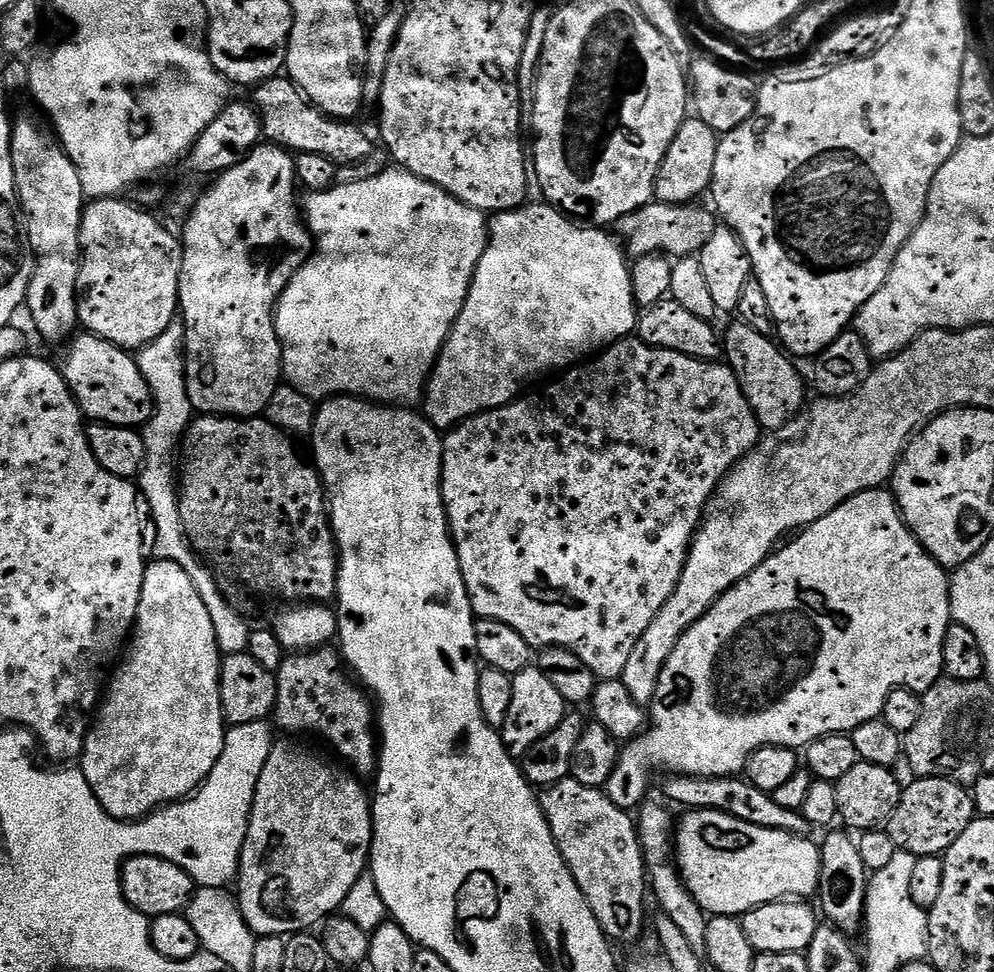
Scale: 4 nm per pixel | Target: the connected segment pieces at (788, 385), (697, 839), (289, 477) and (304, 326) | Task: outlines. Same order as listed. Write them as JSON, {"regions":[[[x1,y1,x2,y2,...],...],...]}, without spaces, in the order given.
{"regions":[[[735,322,722,332,722,356,746,394,761,429,784,428,805,407,804,380,772,336,763,336,749,324]],[[688,810,674,828,674,864,692,892,694,902,713,916,743,917,745,912,785,898,812,898,820,890,820,849,817,841,794,832,770,830,714,810]],[[200,414,186,429,186,435,182,440,184,480,182,476,178,484,182,526,188,535,192,551,207,561,225,593,245,592,248,596,281,596,284,602,328,602,336,595,336,575,340,569,340,557,336,551,336,537,332,534,324,481,315,467,309,461,308,464,304,461,304,456,296,449,295,443,297,444,297,441,289,433,274,426,267,418,233,418]],[[392,166,389,172,380,172,377,176,368,176,365,180,352,180,349,184,343,184,343,182,337,183,335,186,328,188,324,192,308,192,305,195,305,200,302,200,302,212,306,217,306,223,308,231,312,233,314,240,314,251,307,264,303,268,296,271,295,278,289,282,286,286,286,290,280,296,279,302,276,304,276,337,280,339,280,362,282,365,282,376,285,381,291,387,296,388,302,394,306,394,311,398,313,402,323,402,334,396,359,396,367,398,377,404,383,404,385,406,412,406,412,404,423,397,428,387,428,377,432,375,432,368,436,365,436,359,440,357,440,351,442,346,446,342,446,338,450,334,450,330,454,326,454,322,458,318,458,314,462,314,462,306,466,302,468,297,468,291,472,285,472,279,476,273,476,267,478,262,482,258,484,248,488,245,488,225,489,221,486,219,485,213,479,208,471,208,466,206,458,198,454,198,446,190,442,190,438,186,434,186,430,182,426,182,422,178,418,178,412,172,405,172,403,168,399,166]]]}

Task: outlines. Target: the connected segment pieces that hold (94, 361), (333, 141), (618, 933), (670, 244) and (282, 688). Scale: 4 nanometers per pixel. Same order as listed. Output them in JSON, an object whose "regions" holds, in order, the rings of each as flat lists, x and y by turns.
{"regions":[[[76,334,67,341,68,353,64,356,64,364,62,363,62,371,64,380,68,384,68,389,72,391,72,397,75,398,77,406,81,413,89,421,97,424,113,424,114,426,122,426,123,428,139,429,147,424,148,419,152,417,152,391,146,382,146,378,142,378,142,370,138,363,137,357,131,351,119,348,116,344,111,344,100,339,99,336,91,334]],[[287,75,272,76,254,89,253,104,263,118,264,140,289,152,309,152,330,158,337,166,360,164,372,156,372,140,352,120,333,120,325,116]],[[571,778,547,785,538,799,558,850,574,882,578,882,578,890,590,902,594,918,598,918,609,940,634,943,644,932,640,891,646,888,644,855,635,819,628,817,624,813,627,811,610,799,607,791,582,786,582,782]],[[695,203,645,204,638,211,632,212,619,221,618,229,620,228,621,232,619,235,630,249,631,255,636,258,652,253,663,253,672,258,697,255,706,246,710,234,714,234,718,220,711,211,708,213,706,209,696,207]],[[335,647,313,648,310,652,297,652,285,655,280,669,275,672,276,706,274,721,277,729,285,728,285,733,309,732,312,736,321,736,342,759,343,763,357,777,371,777,378,763,378,725,374,715,374,704,369,693,342,667,342,657]]]}

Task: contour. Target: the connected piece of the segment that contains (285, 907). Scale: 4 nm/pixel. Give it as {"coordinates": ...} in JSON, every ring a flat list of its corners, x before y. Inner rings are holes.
{"coordinates":[[277,739,273,743,270,758,266,758,266,766,262,766,262,778,258,778,240,855,240,909,257,937,287,937,312,930,329,916,339,913,354,882,365,875,372,855,372,805,369,793,364,793,360,785,363,783,351,771,335,768,318,753,295,744,292,741,295,739,284,739,288,740]]}

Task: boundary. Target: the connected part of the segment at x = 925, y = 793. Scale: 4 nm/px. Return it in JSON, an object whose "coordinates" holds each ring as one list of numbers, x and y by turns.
{"coordinates":[[922,776,911,781,913,784,903,789,900,794,898,806,892,811,892,815,886,821,886,831,890,838,894,838,897,849,908,851,910,854,921,856,943,857,954,842,971,826,974,817,977,815,976,801,973,793,965,785,947,780,941,776]]}

